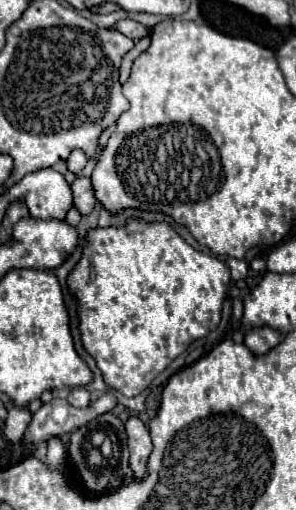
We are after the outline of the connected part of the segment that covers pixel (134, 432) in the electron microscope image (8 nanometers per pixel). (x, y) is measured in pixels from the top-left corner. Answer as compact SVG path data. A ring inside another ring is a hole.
M129 416L129 420L125 422L125 428L127 428L127 444L129 444L129 452L131 452L131 458L129 458L131 470L133 470L133 476L141 478L147 474L145 462L153 450L149 430L139 416Z

